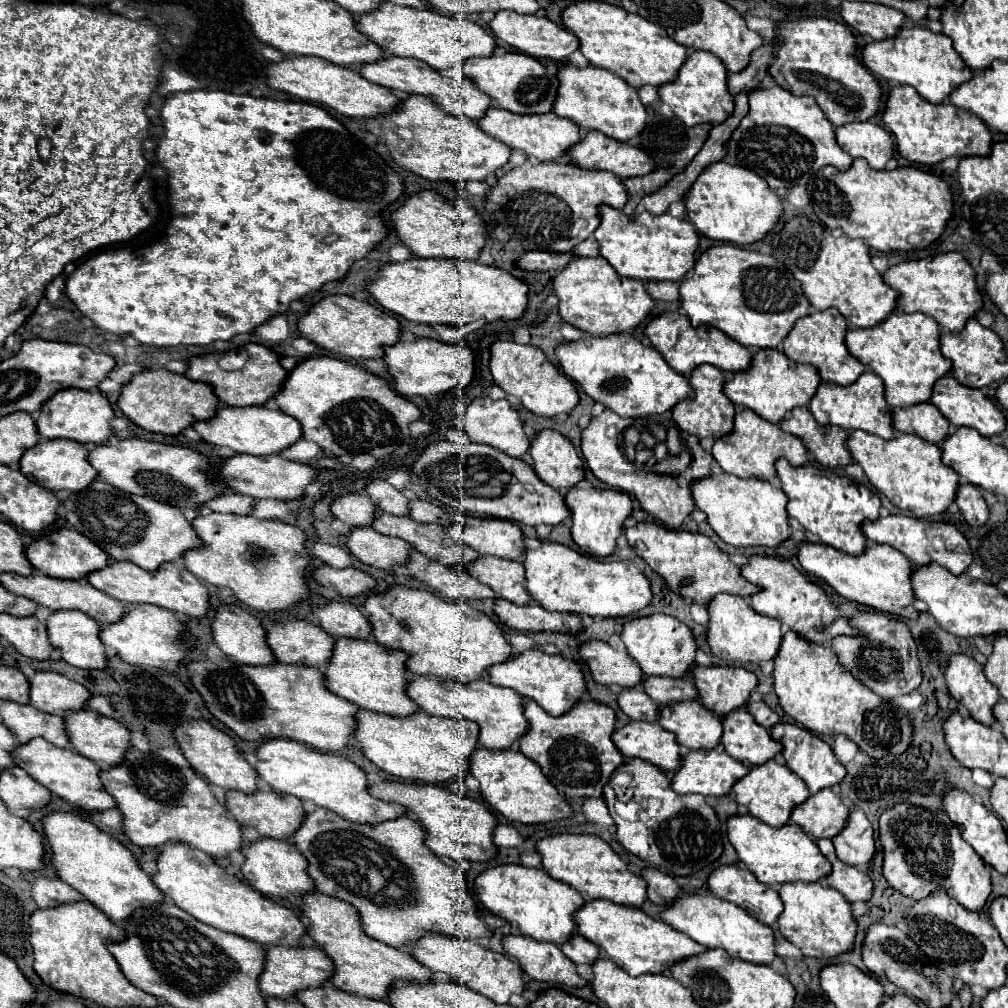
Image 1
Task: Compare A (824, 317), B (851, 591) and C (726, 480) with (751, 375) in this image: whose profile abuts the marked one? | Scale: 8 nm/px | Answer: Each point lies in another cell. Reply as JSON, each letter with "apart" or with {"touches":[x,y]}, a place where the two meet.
{"A":{"touches":[801,362]},"B":"apart","C":"apart"}

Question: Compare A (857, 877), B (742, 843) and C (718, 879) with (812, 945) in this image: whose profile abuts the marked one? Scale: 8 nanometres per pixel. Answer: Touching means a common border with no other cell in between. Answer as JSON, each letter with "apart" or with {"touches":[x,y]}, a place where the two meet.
{"A":{"touches":[835,890]},"B":{"touches":[800,880]},"C":{"touches":[782,905]}}

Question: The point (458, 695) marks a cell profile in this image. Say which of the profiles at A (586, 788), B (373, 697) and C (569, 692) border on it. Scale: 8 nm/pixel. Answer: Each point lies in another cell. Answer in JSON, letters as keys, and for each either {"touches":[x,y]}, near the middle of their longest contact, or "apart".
{"A":{"touches":[526,721]},"B":{"touches":[409,696]},"C":{"touches":[504,686]}}

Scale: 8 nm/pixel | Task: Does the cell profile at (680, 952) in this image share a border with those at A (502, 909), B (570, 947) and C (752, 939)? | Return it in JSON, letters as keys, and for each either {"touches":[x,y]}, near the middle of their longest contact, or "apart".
{"A":{"touches":[572,916]},"B":{"touches":[590,941]},"C":{"touches":[681,932]}}

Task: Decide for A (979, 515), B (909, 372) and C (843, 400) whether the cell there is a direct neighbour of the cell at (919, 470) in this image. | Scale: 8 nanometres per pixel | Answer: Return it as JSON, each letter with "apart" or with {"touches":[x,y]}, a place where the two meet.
{"A":{"touches":[955,491]},"B":"apart","C":{"touches":[873,433]}}

